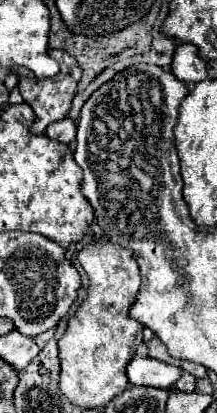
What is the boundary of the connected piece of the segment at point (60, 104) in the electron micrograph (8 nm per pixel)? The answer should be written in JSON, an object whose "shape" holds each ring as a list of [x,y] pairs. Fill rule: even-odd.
{"shape":[[[48,50],[48,54],[54,56],[54,60],[60,64],[60,72],[54,78],[42,81],[31,82],[27,80],[22,82],[22,78],[36,79],[36,77],[27,68],[22,67],[18,70],[18,80],[20,80],[18,88],[20,88],[20,94],[24,96],[24,102],[34,110],[34,124],[30,128],[32,134],[44,134],[44,130],[48,128],[48,124],[58,122],[58,120],[62,120],[62,118],[68,116],[68,110],[72,106],[72,98],[76,94],[76,86],[78,86],[80,76],[82,76],[80,64],[70,54],[66,54],[62,50]]]}

